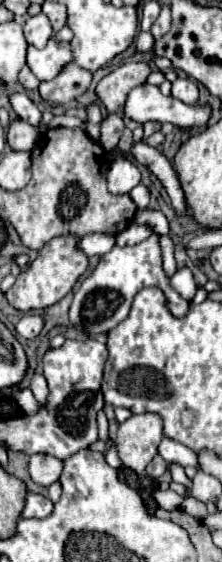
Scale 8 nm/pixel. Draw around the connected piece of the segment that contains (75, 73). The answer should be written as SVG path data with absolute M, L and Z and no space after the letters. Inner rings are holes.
M70 62L62 68L62 72L54 80L42 82L38 90L44 100L56 102L56 104L66 104L66 102L78 98L80 94L84 94L86 88L90 86L90 82L92 82L92 74L88 70L82 70L74 62Z

